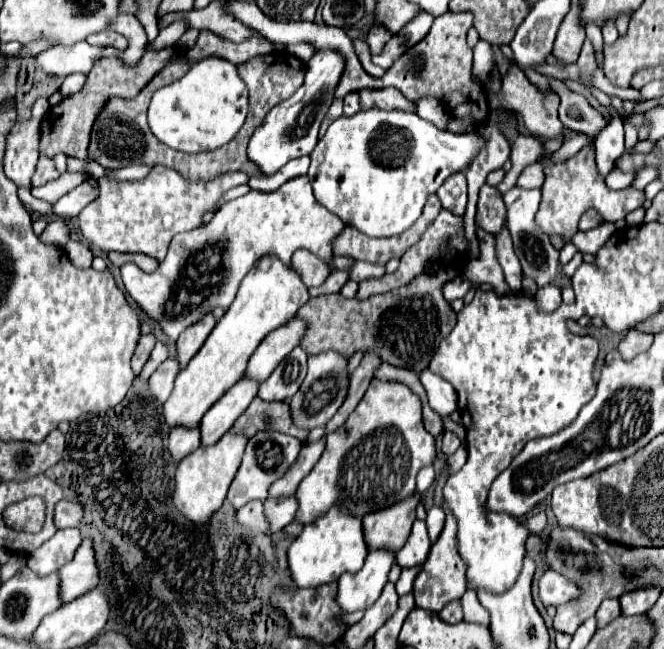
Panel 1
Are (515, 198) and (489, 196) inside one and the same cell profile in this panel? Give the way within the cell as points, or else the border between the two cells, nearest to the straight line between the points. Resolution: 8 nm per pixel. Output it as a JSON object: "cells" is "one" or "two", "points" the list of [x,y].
{"cells":"two","points":[[503,194],[502,199],[504,199],[504,205],[506,205],[506,209],[508,210],[505,226]]}

